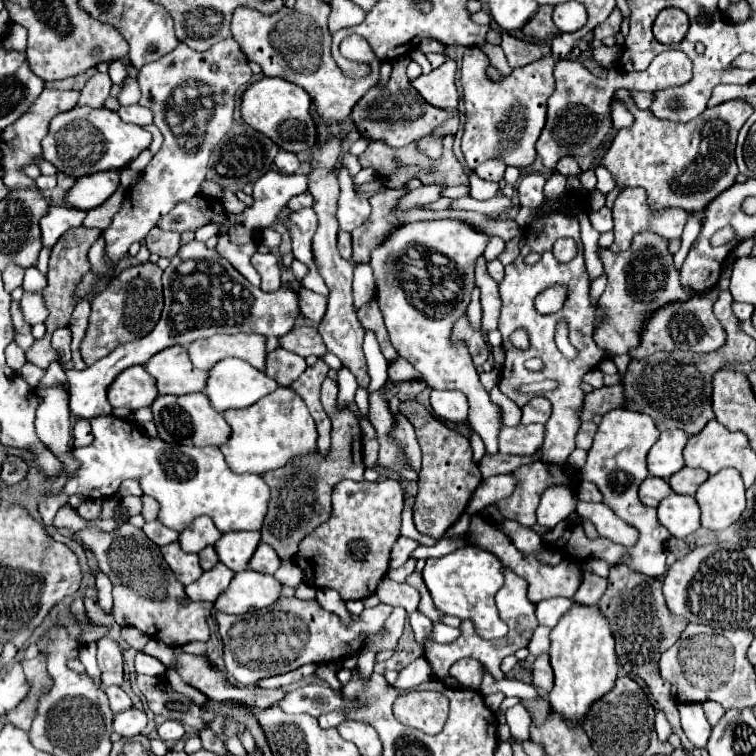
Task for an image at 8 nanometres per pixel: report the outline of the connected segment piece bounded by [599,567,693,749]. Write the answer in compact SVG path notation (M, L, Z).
M611 567L607 577L607 589L599 601L601 613L607 617L611 633L615 637L615 651L619 665L633 677L639 677L649 687L651 695L655 697L659 711L665 713L667 721L673 727L673 733L679 735L685 749L693 749L689 739L685 737L681 729L680 715L677 711L677 703L671 699L671 685L661 679L659 675L659 657L663 651L667 651L681 635L681 631L687 627L687 621L683 617L671 615L671 611L665 605L663 593L661 593L661 581L653 577L645 577L641 573L629 571L627 567Z

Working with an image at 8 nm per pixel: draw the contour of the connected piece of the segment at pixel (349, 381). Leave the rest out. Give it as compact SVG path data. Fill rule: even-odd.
M341 367L337 383L339 383L339 397L337 397L337 405L343 409L347 403L351 403L351 401L353 401L355 391L357 391L357 381L355 381L355 377L351 375L351 371L347 371L347 367Z

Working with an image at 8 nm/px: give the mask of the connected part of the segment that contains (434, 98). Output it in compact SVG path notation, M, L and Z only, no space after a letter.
M447 59L441 67L433 69L429 75L413 79L413 87L433 107L455 109L459 103L459 95L455 89L455 61Z

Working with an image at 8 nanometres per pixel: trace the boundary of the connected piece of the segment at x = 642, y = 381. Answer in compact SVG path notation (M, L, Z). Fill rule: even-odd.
M721 291L713 313L721 321L727 341L719 351L713 353L693 353L693 351L659 351L655 355L649 355L647 359L631 359L627 373L623 377L625 387L625 409L639 411L645 415L651 415L655 419L655 427L659 431L665 429L681 429L687 431L687 435L699 433L709 419L713 419L711 409L711 379L713 373L723 369L725 365L733 363L747 363L755 359L755 339L749 337L741 327L739 319L731 311L731 293Z

